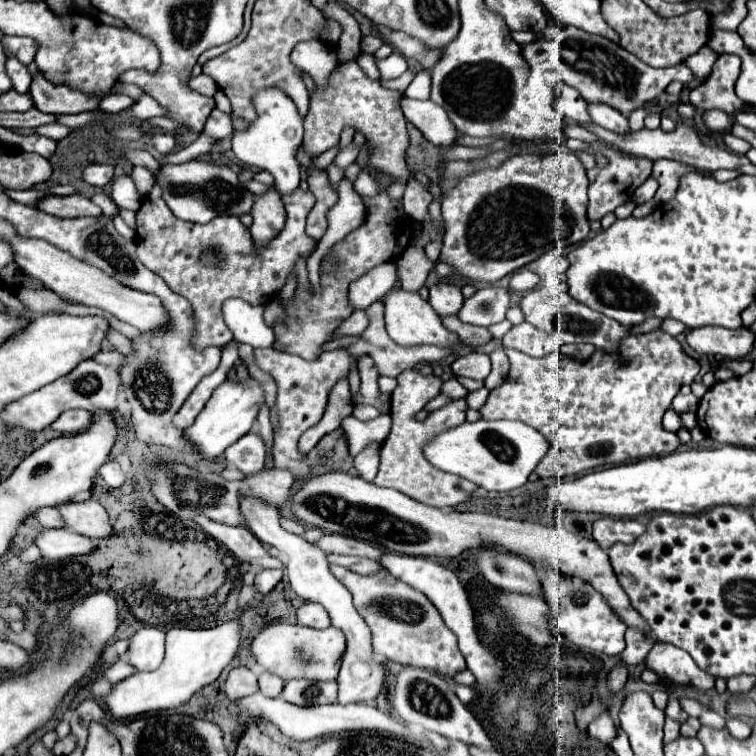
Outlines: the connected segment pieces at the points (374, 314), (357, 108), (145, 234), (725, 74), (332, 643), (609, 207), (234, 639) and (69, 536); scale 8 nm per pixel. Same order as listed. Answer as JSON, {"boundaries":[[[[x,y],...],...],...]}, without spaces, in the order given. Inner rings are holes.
{"boundaries":[[[[374,302],[366,312],[368,312],[368,316],[370,316],[370,326],[364,330],[364,334],[358,338],[358,342],[354,342],[352,346],[348,346],[346,350],[348,350],[352,356],[356,356],[356,358],[360,358],[362,354],[372,356],[372,358],[376,360],[376,368],[378,368],[378,372],[380,372],[382,376],[398,376],[398,368],[400,368],[400,372],[404,372],[404,370],[416,366],[418,362],[438,362],[438,360],[446,358],[448,354],[452,354],[452,352],[442,350],[442,348],[436,348],[436,346],[402,348],[402,346],[398,346],[396,342],[392,342],[392,338],[388,338],[388,332],[386,332],[386,328],[384,328],[384,304],[382,304],[382,302]]],[[[350,60],[338,64],[330,76],[328,88],[316,88],[310,96],[310,110],[304,118],[304,148],[308,154],[322,154],[338,144],[340,132],[344,126],[360,130],[372,146],[372,156],[368,168],[372,172],[382,172],[390,178],[408,178],[406,168],[406,148],[408,148],[408,130],[406,118],[398,106],[400,94],[396,90],[382,88],[380,82],[370,80],[360,66]]],[[[154,186],[144,198],[142,208],[136,212],[138,258],[148,270],[160,274],[176,294],[192,302],[196,318],[196,336],[192,342],[196,348],[222,348],[230,342],[230,330],[222,318],[222,302],[226,298],[242,298],[252,306],[266,304],[284,286],[290,272],[296,272],[296,295],[310,297],[310,292],[306,295],[300,287],[310,284],[304,258],[318,244],[306,234],[306,216],[314,206],[314,194],[296,190],[294,194],[282,196],[282,200],[288,212],[284,230],[266,248],[256,250],[252,242],[248,244],[250,230],[236,216],[218,216],[208,224],[194,224],[176,218],[168,210],[160,186]]],[[[736,54],[718,56],[712,74],[690,92],[690,102],[698,110],[724,110],[736,114],[744,110],[744,102],[736,96],[734,84],[740,74],[740,58]]],[[[270,624],[252,640],[252,656],[262,670],[282,680],[334,680],[340,668],[346,638],[342,630],[328,626],[324,630],[300,624]]],[[[590,144],[588,154],[595,155],[601,153],[602,156],[608,158],[606,166],[594,166],[590,170],[586,170],[588,176],[588,220],[602,220],[608,212],[614,212],[620,204],[624,204],[628,200],[628,194],[634,194],[638,186],[644,184],[644,180],[652,174],[652,162],[648,162],[648,158],[640,158],[628,152],[616,152],[608,146],[602,144]]],[[[230,620],[208,630],[188,630],[172,628],[166,634],[166,658],[162,666],[154,672],[136,672],[134,676],[114,684],[110,696],[106,698],[108,710],[114,718],[138,716],[154,710],[170,710],[190,700],[194,692],[212,684],[220,672],[232,662],[242,642],[240,620]]],[[[66,528],[42,530],[34,538],[34,544],[40,548],[44,558],[56,558],[56,560],[62,560],[68,556],[78,556],[78,554],[88,554],[94,550],[90,538],[70,532]]]]}

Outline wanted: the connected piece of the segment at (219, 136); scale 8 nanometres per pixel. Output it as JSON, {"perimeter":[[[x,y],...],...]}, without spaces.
{"perimeter":[[[218,108],[212,110],[212,114],[208,116],[206,124],[204,124],[204,130],[202,130],[206,136],[214,138],[214,140],[224,140],[224,138],[230,138],[232,136],[232,120],[228,114],[220,112]]]}

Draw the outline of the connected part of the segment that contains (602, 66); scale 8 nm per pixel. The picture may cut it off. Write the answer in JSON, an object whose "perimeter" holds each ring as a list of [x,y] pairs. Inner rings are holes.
{"perimeter":[[[572,26],[564,28],[562,42],[536,40],[536,42],[524,44],[522,56],[532,70],[556,70],[560,78],[566,84],[574,86],[588,102],[604,102],[608,106],[614,106],[616,110],[622,110],[626,116],[632,110],[640,108],[644,102],[662,94],[672,80],[682,80],[684,84],[690,84],[694,80],[694,72],[684,62],[680,66],[656,70],[640,62],[628,50],[622,50],[618,44],[612,44],[606,38],[588,34]],[[542,48],[544,48],[544,54],[542,54]]]}

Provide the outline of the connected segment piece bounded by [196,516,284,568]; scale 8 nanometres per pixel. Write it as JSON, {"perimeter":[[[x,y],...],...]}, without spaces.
{"perimeter":[[[204,516],[196,518],[196,522],[208,532],[212,534],[216,540],[224,542],[228,546],[228,550],[232,550],[232,554],[242,560],[242,562],[248,562],[248,564],[256,564],[256,566],[262,566],[262,568],[282,568],[284,564],[270,556],[264,548],[264,544],[254,536],[250,534],[248,528],[244,526],[226,526],[226,524],[218,524],[218,522],[212,522]]]}

